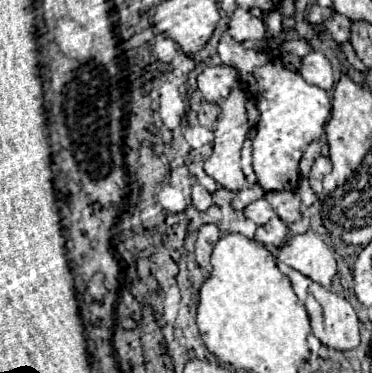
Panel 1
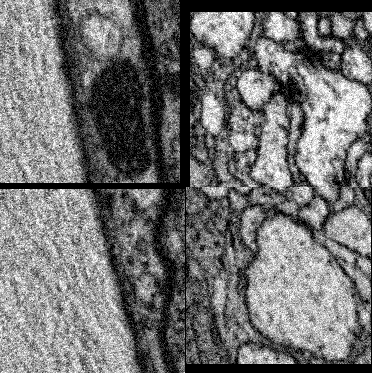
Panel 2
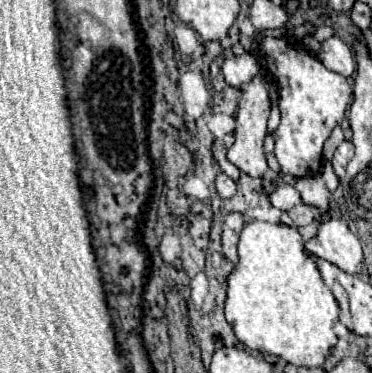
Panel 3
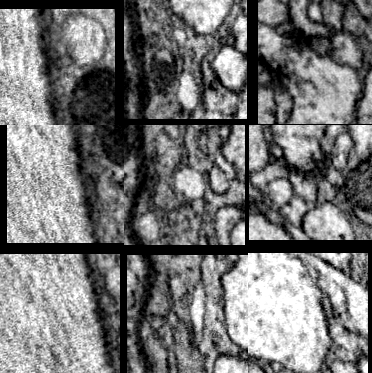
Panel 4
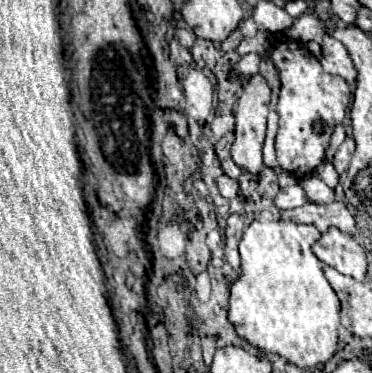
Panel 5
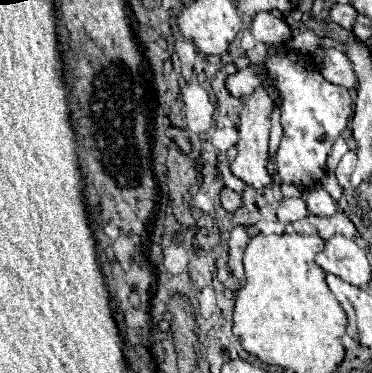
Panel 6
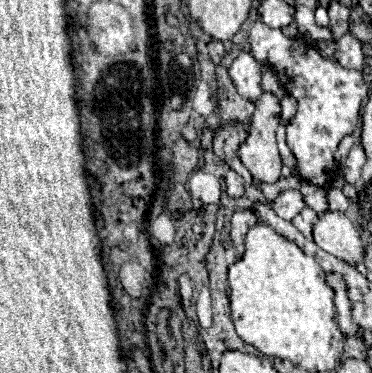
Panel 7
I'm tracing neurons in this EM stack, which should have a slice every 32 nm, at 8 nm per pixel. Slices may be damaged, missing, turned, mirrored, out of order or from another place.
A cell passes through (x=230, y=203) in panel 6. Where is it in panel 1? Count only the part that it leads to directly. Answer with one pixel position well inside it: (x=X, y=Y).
(x=202, y=199)

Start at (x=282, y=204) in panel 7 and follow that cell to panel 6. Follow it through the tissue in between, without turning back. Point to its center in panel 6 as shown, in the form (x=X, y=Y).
(x=293, y=209)

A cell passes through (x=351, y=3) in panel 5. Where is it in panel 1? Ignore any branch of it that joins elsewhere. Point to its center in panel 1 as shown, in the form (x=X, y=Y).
(x=319, y=16)

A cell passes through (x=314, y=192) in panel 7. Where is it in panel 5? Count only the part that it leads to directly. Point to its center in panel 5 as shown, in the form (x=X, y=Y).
(x=318, y=192)

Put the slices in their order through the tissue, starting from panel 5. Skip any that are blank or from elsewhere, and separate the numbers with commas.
5, 6, 3, 1, 2, 4, 7

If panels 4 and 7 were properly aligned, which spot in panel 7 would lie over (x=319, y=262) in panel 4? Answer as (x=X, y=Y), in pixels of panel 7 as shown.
(x=335, y=261)

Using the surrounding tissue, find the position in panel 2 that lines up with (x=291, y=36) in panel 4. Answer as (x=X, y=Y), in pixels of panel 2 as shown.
(x=300, y=51)

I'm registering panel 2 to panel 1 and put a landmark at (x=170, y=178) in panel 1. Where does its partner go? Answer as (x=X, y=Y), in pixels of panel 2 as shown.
(x=217, y=185)

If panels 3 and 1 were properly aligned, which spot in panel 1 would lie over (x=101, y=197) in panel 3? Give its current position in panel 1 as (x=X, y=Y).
(x=77, y=206)

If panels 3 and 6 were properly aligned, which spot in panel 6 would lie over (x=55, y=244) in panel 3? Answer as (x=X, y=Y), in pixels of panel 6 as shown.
(x=60, y=261)

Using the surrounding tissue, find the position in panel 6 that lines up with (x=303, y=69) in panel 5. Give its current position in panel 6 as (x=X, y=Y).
(x=304, y=81)

